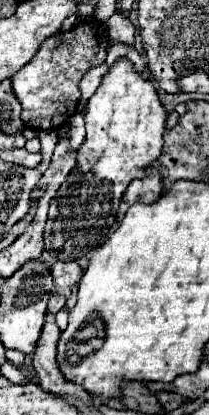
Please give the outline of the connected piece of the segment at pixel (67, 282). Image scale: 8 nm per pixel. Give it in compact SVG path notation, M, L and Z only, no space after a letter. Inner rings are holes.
M55 262L49 270L53 274L55 284L61 286L61 294L65 294L65 296L71 294L71 288L83 274L83 270L77 266L77 262Z

